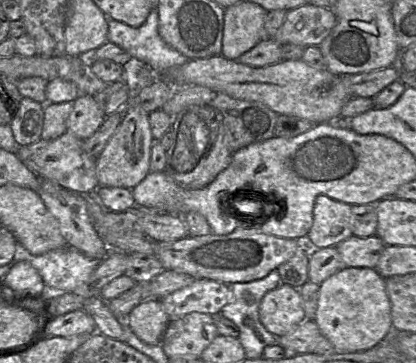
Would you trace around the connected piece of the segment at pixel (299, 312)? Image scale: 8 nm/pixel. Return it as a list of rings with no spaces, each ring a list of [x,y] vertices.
[[[281,283],[268,291],[260,302],[259,317],[277,339],[293,331],[307,319],[299,290]]]

